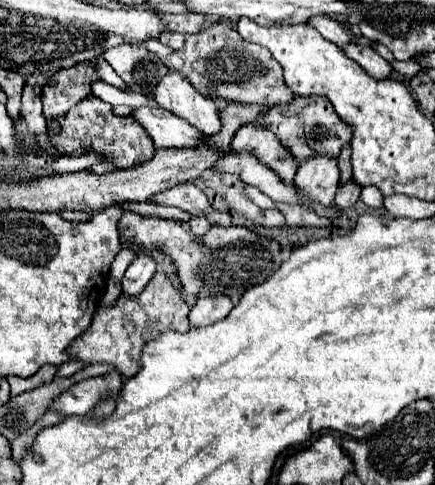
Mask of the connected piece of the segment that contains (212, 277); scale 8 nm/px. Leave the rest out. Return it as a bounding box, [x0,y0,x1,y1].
[120,212,282,300]

